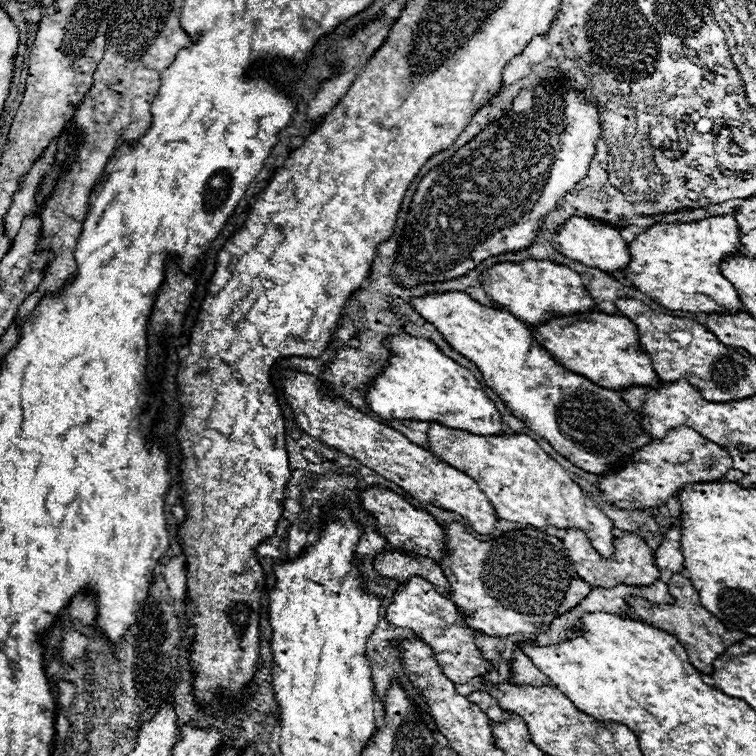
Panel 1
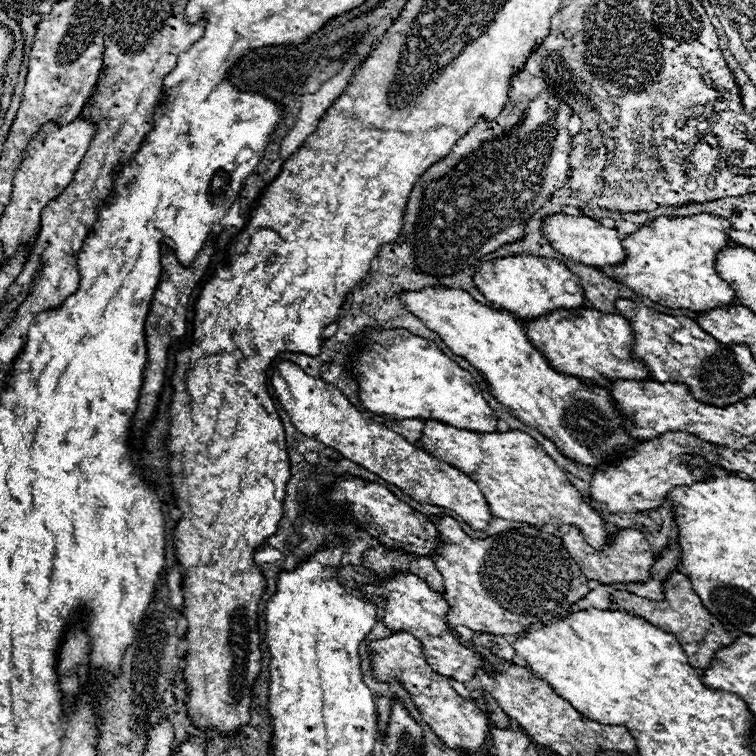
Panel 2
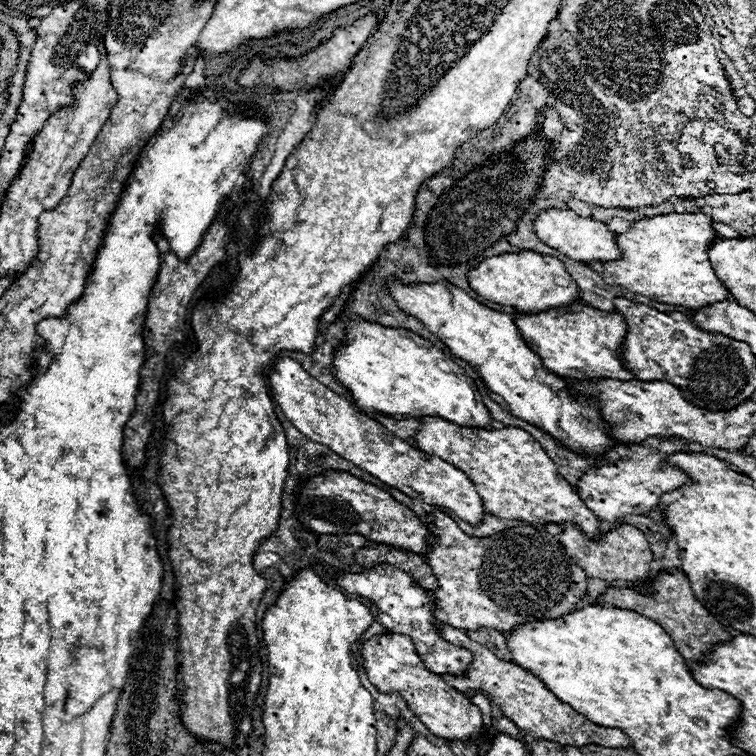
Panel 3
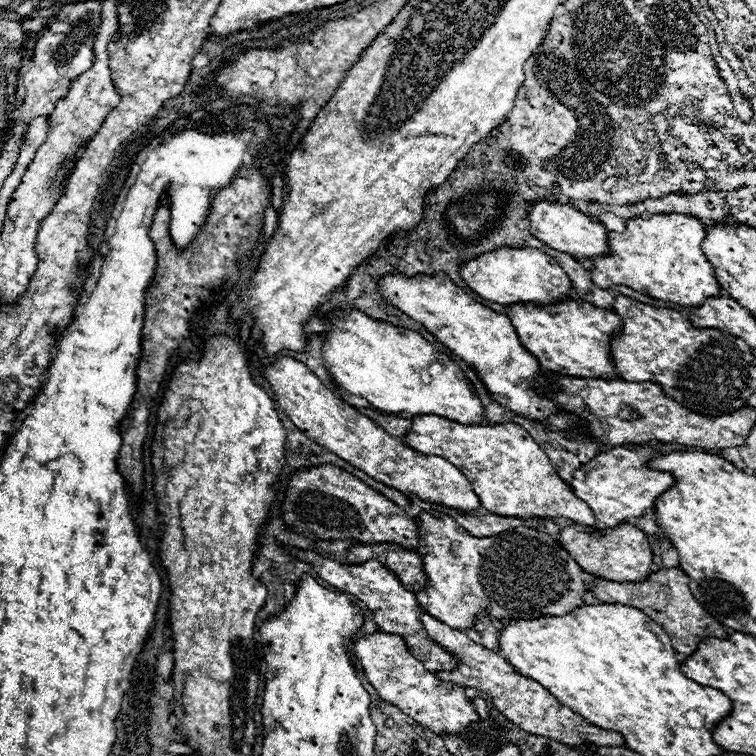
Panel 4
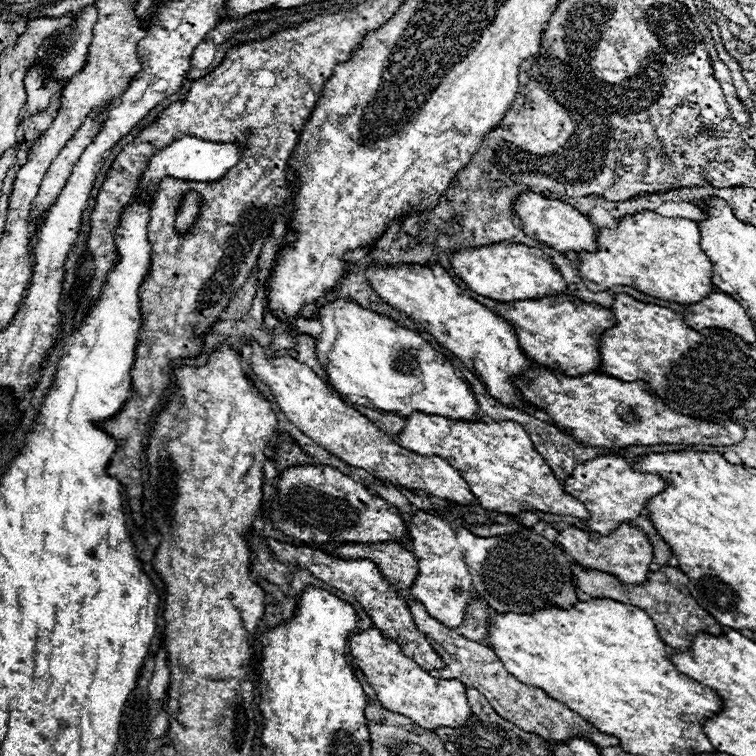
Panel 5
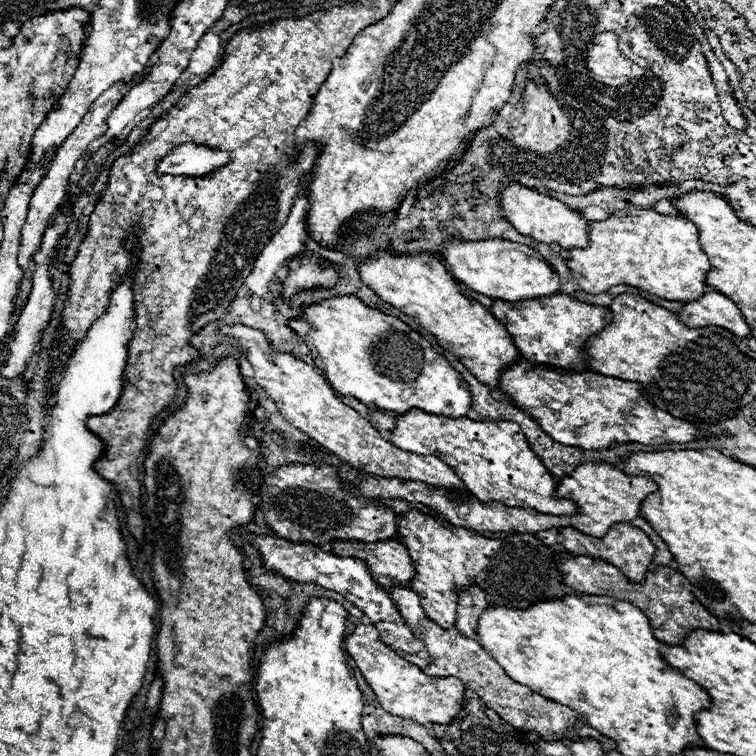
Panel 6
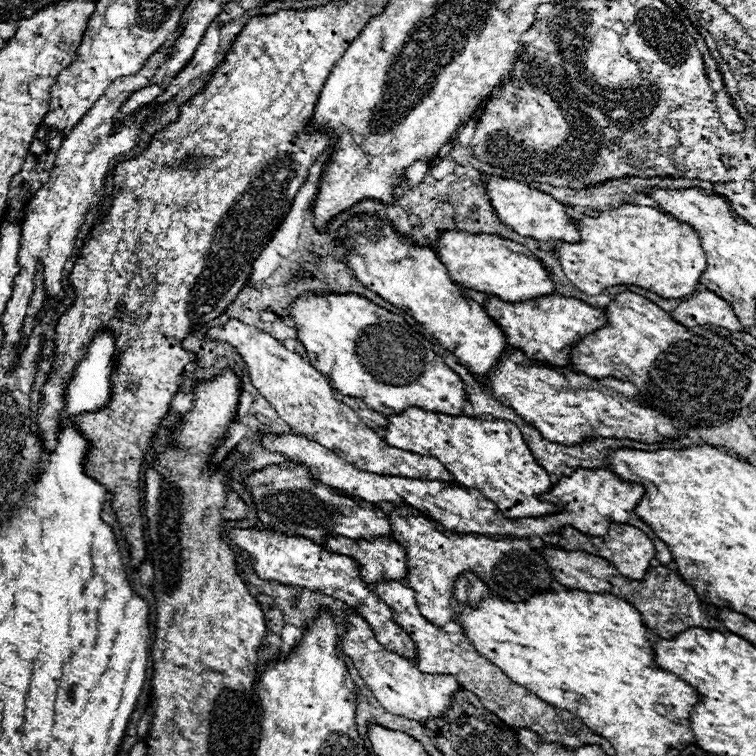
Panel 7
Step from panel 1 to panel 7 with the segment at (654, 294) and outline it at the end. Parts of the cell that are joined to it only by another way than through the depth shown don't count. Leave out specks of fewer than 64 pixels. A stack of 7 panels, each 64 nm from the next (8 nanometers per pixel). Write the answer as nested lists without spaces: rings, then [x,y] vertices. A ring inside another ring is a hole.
[[[624,204],[618,208],[600,210],[596,218],[574,218],[574,226],[580,230],[580,242],[558,242],[554,256],[568,280],[572,280],[572,284],[576,284],[576,288],[580,288],[582,292],[600,294],[602,290],[616,284],[634,284],[662,298],[684,298],[696,292],[698,278],[706,268],[706,256],[698,244],[694,230],[682,222],[676,222],[676,218],[670,218],[650,206]]]

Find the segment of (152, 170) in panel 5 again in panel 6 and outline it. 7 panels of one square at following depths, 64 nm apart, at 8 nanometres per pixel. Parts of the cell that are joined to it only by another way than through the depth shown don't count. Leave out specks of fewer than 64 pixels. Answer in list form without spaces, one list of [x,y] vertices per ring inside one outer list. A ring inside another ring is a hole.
[[[182,144],[174,148],[170,156],[158,162],[158,174],[202,176],[228,162],[230,158],[222,150],[210,150],[206,146],[196,146],[196,144]]]

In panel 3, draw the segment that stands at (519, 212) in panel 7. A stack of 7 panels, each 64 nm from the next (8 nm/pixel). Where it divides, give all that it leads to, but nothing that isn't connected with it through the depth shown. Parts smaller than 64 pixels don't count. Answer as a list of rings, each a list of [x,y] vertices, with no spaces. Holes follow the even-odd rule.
[[[548,208],[544,212],[538,212],[538,216],[534,220],[534,232],[544,244],[548,244],[550,248],[554,248],[558,252],[564,252],[566,256],[572,256],[572,260],[606,262],[606,260],[618,260],[620,258],[620,250],[614,242],[616,234],[610,232],[604,222],[578,216],[574,210]]]

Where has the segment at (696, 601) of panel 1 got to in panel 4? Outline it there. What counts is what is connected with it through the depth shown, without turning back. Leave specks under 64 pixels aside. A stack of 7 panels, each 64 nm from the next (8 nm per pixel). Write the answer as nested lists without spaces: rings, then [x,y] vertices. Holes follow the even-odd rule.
[[[660,568],[658,572],[652,572],[642,582],[626,582],[626,584],[596,578],[596,586],[592,586],[588,590],[600,602],[610,602],[610,604],[614,602],[614,604],[624,604],[624,606],[632,606],[632,608],[636,606],[638,610],[642,610],[646,616],[650,616],[656,624],[660,624],[664,628],[664,632],[670,636],[672,646],[678,654],[690,656],[696,650],[698,640],[702,640],[706,636],[714,636],[714,638],[726,636],[724,626],[718,620],[714,620],[714,616],[710,616],[694,600],[692,592],[688,588],[688,576],[680,568]]]

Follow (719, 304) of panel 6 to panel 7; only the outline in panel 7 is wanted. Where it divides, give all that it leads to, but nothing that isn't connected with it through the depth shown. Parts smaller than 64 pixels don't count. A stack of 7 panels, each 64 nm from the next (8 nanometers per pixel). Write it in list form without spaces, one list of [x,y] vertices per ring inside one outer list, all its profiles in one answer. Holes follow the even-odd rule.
[[[694,292],[680,300],[680,304],[670,312],[674,322],[680,322],[686,328],[692,326],[718,326],[728,332],[744,332],[736,320],[728,302],[724,302],[714,292]]]

